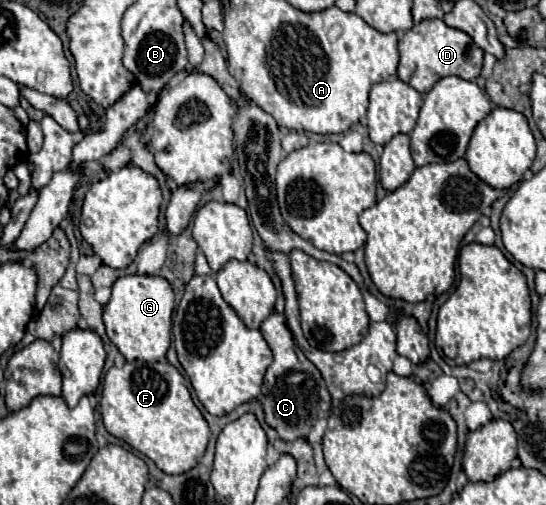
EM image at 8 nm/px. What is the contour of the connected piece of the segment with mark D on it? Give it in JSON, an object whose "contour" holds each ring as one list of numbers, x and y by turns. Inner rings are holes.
{"contour":[[436,18,418,22,408,32,402,32,398,40,398,52,400,52,398,78,410,84,420,94,426,94,444,76,474,80,482,70,482,56,484,56,484,52,478,46,474,46,468,34,454,30]]}

